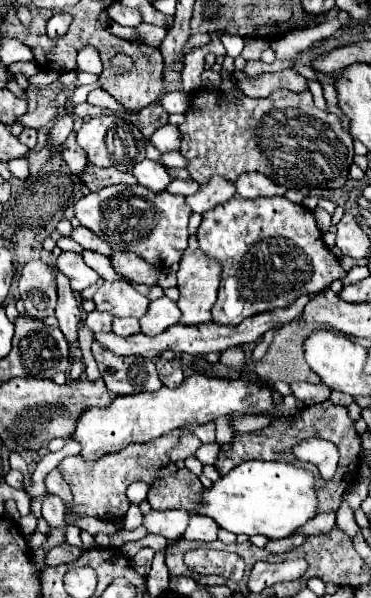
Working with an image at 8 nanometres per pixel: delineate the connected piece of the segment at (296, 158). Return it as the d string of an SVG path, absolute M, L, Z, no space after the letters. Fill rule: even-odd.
M277 90L267 98L235 98L227 92L197 92L193 104L185 112L185 122L181 130L181 148L179 152L187 160L187 172L199 184L209 182L211 176L223 176L231 182L245 172L261 172L273 182L295 188L295 190L313 190L313 188L341 188L347 182L349 166L353 160L353 138L343 130L339 116L319 110L313 104L311 92L289 92Z

